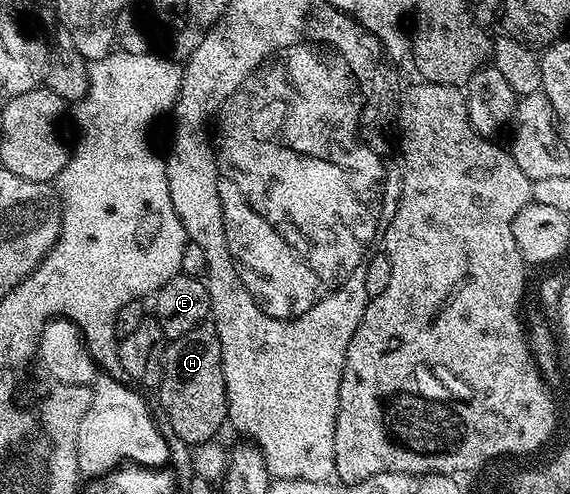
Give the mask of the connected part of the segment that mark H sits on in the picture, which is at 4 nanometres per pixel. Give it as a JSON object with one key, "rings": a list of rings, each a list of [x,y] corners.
{"rings":[[[206,323],[187,331],[187,335],[172,338],[165,347],[163,363],[163,379],[159,386],[161,393],[161,409],[164,420],[175,427],[175,435],[190,445],[202,445],[205,441],[214,440],[221,428],[226,428],[229,408],[227,407],[227,391],[223,379],[223,363],[221,362],[221,344],[219,335],[212,324]]]}

